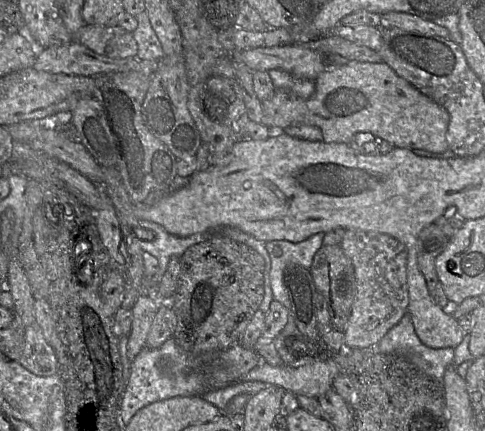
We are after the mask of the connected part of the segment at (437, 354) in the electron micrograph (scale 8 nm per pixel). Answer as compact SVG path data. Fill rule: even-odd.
M407 313L371 348L380 354L405 357L424 374L439 381L454 362L454 348L431 348L425 345L416 334Z

